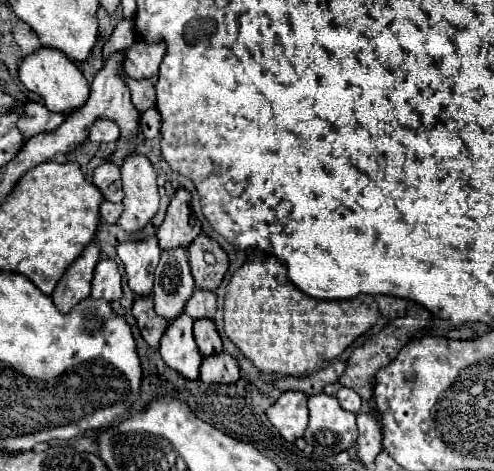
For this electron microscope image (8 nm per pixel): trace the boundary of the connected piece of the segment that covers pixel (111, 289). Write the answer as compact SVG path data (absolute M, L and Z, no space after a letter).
M103 259L97 263L91 297L93 299L105 299L109 303L121 297L121 273L119 273L115 261Z

